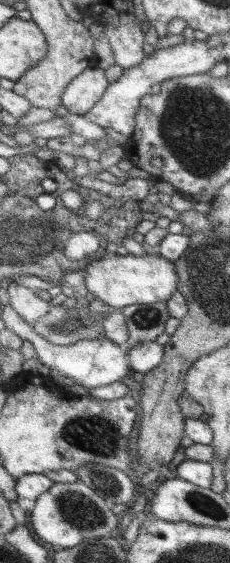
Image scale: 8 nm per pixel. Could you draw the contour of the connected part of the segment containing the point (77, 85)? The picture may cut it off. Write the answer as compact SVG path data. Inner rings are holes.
M96 67L85 68L63 90L62 104L71 114L84 115L93 108L109 86L103 70Z

